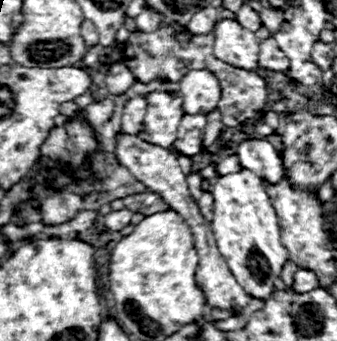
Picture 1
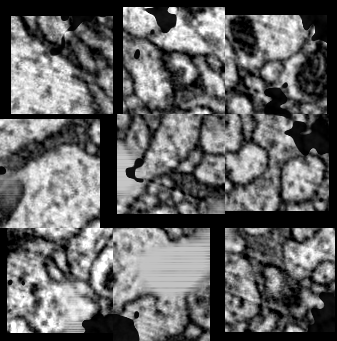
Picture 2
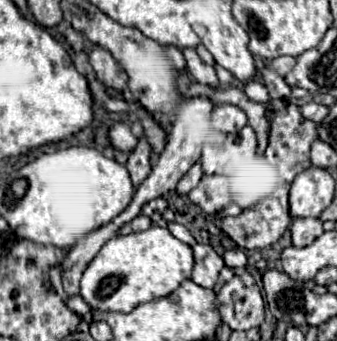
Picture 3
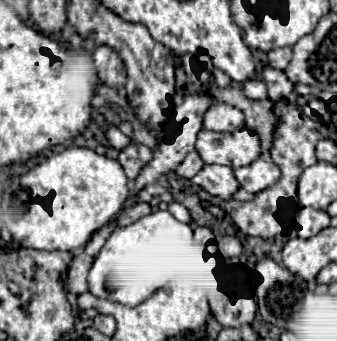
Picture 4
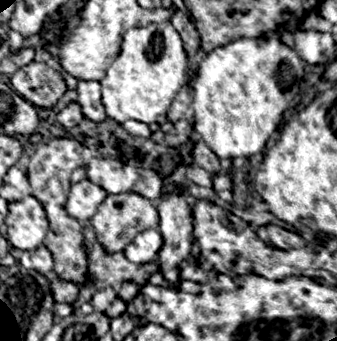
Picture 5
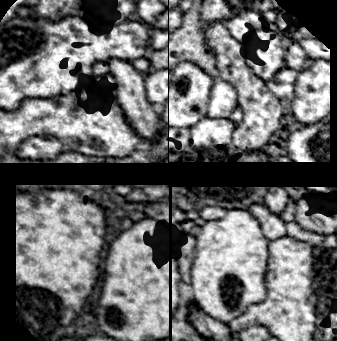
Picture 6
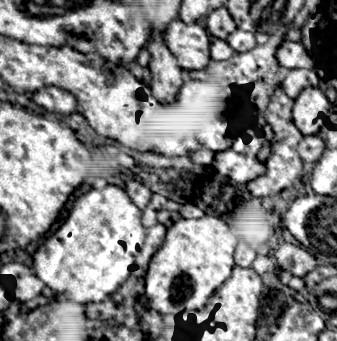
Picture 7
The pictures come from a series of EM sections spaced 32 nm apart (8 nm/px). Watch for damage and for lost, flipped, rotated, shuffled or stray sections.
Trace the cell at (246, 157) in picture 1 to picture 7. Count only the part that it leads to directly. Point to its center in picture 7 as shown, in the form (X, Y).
(245, 255)

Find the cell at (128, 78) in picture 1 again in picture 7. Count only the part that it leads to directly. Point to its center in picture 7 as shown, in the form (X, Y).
(222, 50)

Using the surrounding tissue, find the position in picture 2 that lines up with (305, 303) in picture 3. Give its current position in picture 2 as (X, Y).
(306, 301)

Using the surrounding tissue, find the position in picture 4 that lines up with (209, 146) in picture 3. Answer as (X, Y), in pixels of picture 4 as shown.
(202, 141)

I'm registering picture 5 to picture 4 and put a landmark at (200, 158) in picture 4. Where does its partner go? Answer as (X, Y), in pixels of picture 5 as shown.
(145, 194)

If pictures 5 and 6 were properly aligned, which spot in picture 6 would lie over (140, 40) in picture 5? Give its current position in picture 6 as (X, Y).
(249, 293)

